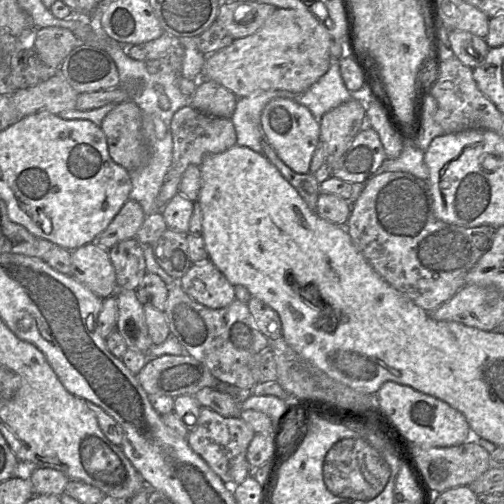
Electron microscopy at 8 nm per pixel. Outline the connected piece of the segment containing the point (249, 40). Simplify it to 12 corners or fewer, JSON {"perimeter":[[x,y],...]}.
{"perimeter":[[316,5],[277,8],[207,56],[200,80],[238,98],[305,92],[332,64]]}

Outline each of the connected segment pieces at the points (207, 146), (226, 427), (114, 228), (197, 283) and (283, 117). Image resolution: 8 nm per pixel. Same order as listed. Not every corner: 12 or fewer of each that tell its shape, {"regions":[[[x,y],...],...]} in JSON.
{"regions":[[[192,106],[174,114],[172,165],[158,194],[162,210],[189,165],[237,143],[231,119]],[[201,407],[187,442],[230,487],[251,475],[256,433]],[[129,199],[96,243],[109,250],[136,238],[146,214]],[[210,260],[193,264],[180,285],[211,309],[236,299]],[[276,98],[262,130],[294,172],[309,174],[320,123],[293,100]]]}

